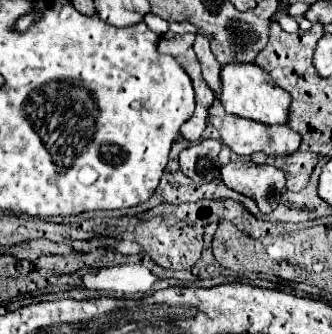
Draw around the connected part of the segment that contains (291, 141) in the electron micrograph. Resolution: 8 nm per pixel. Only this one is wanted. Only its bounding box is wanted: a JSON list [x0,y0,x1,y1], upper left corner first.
[210,114,300,156]

